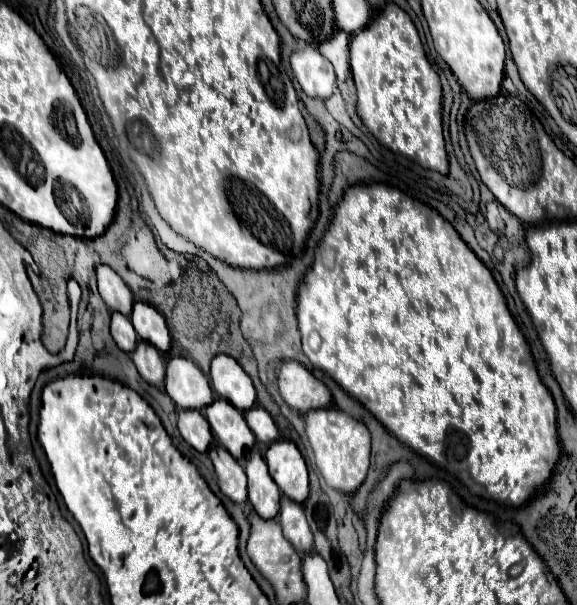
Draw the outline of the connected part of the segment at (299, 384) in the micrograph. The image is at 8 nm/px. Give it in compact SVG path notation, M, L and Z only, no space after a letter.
M286 360L282 364L278 372L278 388L284 402L300 414L330 406L332 402L330 390L296 360Z

